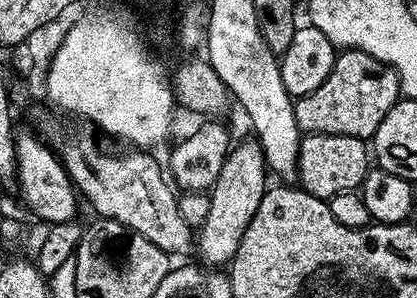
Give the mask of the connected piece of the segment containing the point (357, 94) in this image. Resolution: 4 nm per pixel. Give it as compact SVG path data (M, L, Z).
M350 48L337 55L330 74L322 86L318 86L318 90L295 101L296 121L304 134L317 132L370 138L401 96L400 79L389 64Z

